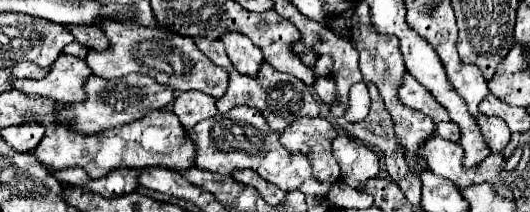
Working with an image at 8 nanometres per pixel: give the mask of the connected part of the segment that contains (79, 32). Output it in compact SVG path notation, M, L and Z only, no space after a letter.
M70 25L68 27L72 31L72 35L76 37L78 43L94 49L94 51L108 51L110 49L110 41L106 39L104 31L100 27L90 27L90 25Z

